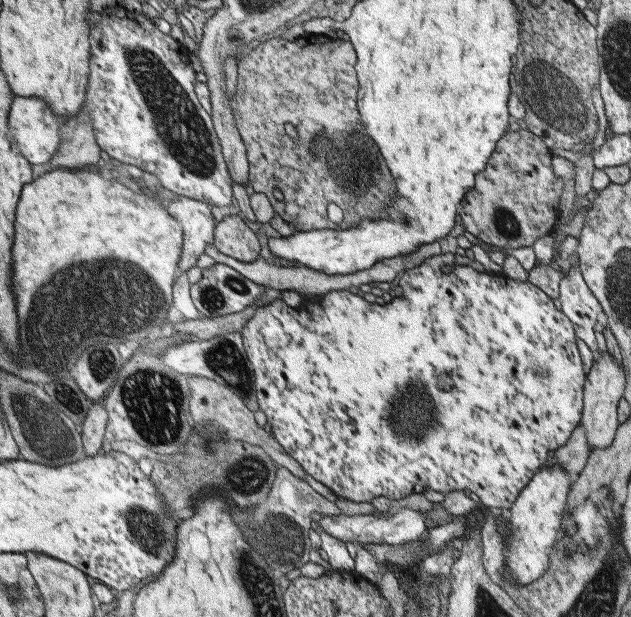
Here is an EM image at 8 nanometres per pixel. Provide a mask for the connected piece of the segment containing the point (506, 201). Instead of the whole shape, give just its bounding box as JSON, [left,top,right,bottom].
[461,128,563,249]

